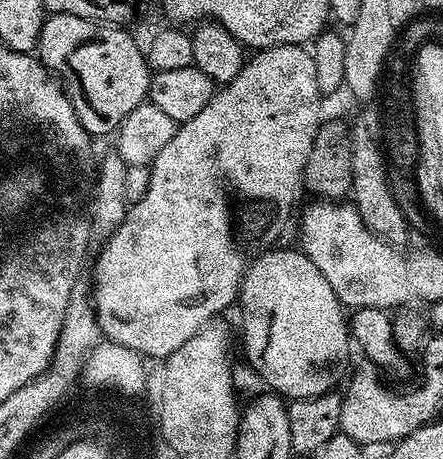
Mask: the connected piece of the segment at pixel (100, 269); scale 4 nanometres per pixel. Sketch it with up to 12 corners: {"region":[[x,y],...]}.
{"region":[[303,45],[244,60],[102,242],[147,359],[236,304],[321,124]]}

